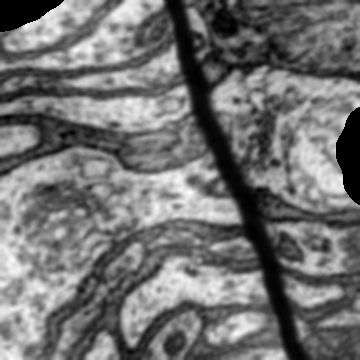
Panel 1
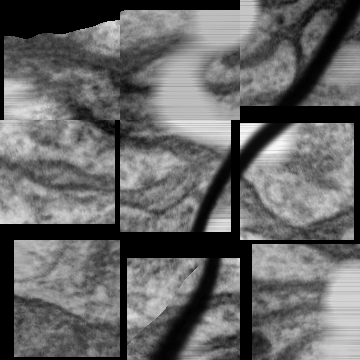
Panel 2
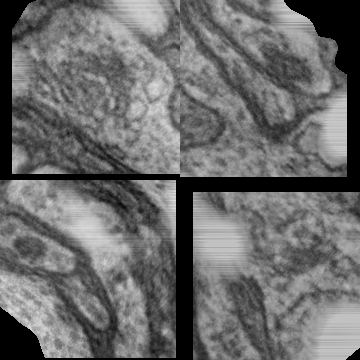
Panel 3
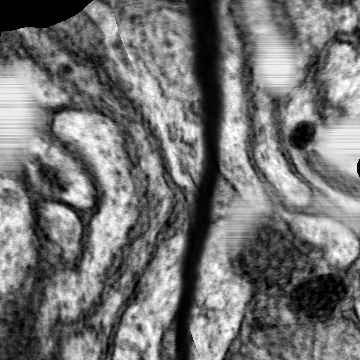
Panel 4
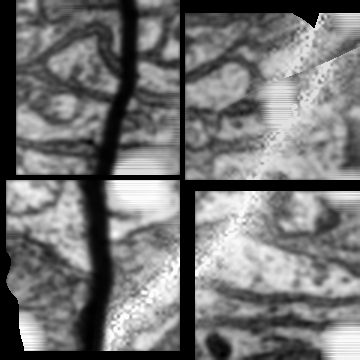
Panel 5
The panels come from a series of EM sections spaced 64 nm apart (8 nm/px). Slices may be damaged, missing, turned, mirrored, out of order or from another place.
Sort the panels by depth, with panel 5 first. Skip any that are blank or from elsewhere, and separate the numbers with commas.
5, 4, 2, 1, 3

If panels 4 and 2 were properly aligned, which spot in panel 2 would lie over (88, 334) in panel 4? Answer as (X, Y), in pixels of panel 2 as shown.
(72, 114)

